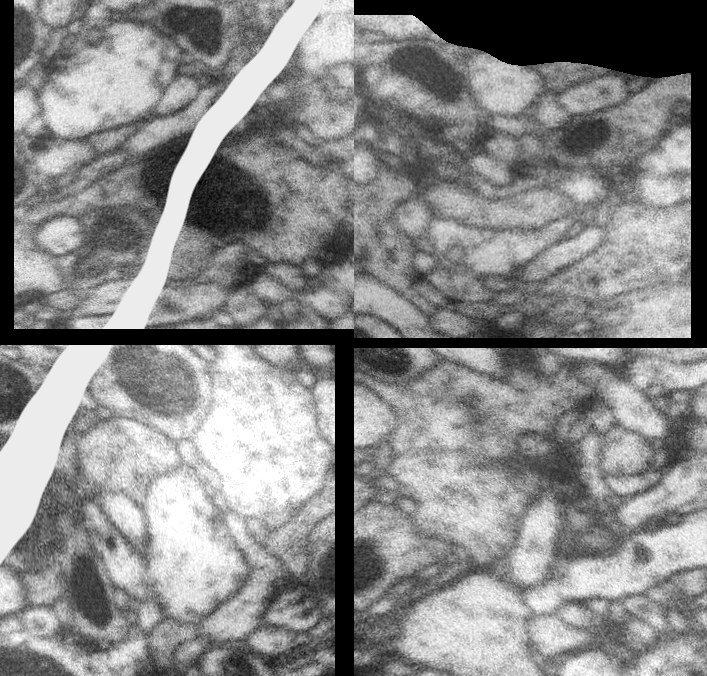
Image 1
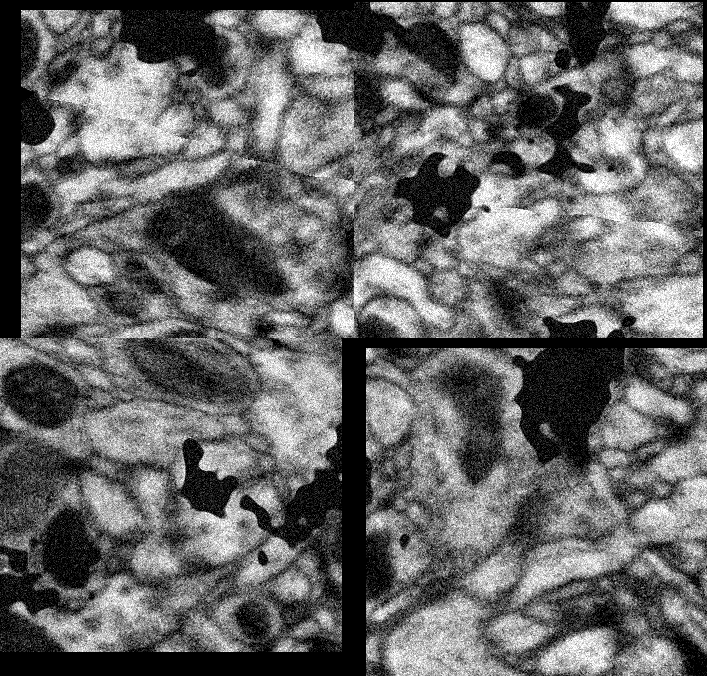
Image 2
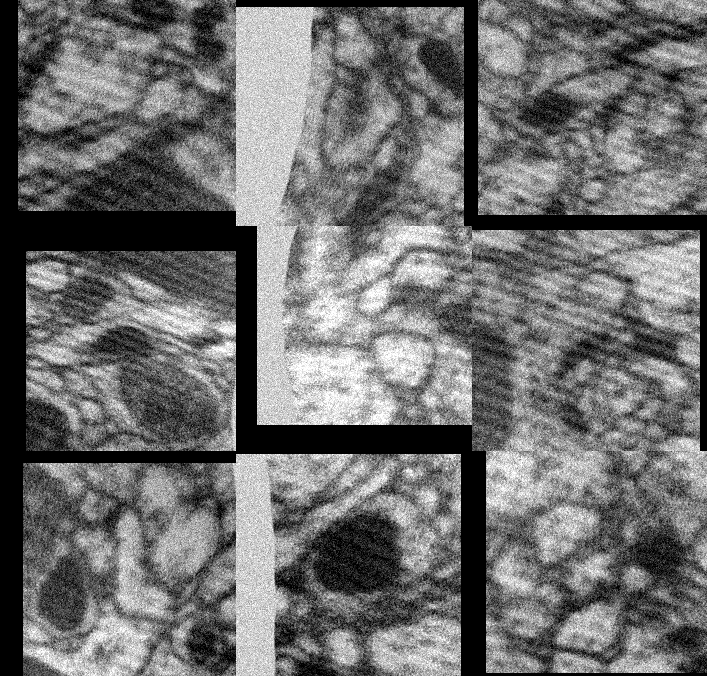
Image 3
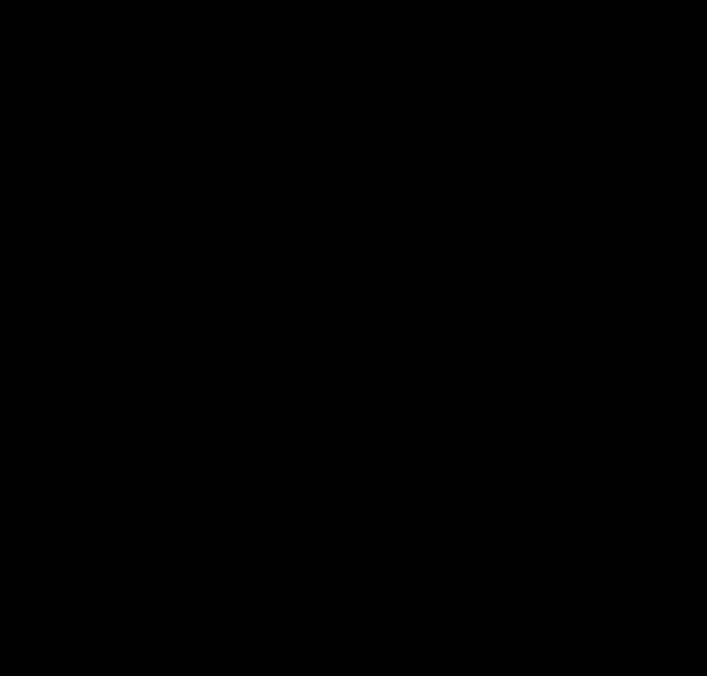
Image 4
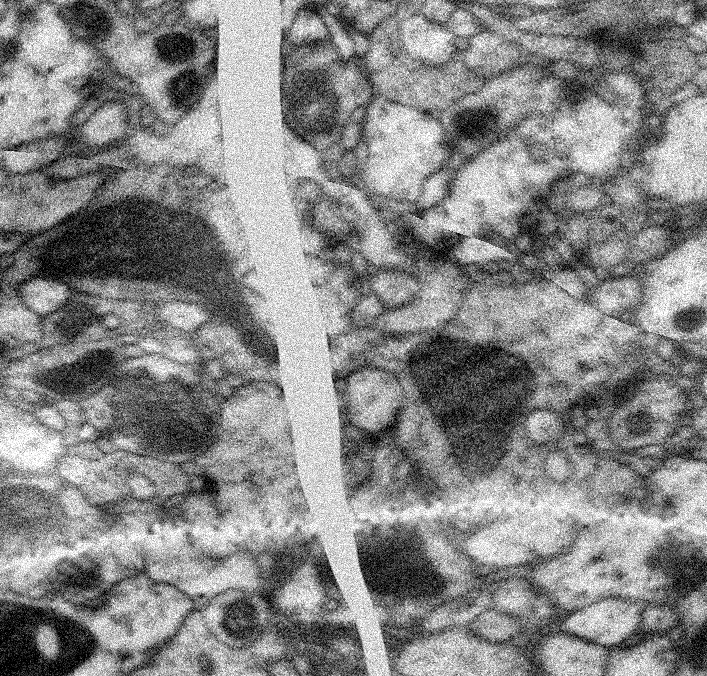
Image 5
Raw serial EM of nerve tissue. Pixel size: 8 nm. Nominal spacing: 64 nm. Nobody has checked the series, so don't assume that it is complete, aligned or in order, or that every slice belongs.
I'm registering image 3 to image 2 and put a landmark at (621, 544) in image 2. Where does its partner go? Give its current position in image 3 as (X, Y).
(623, 506)

